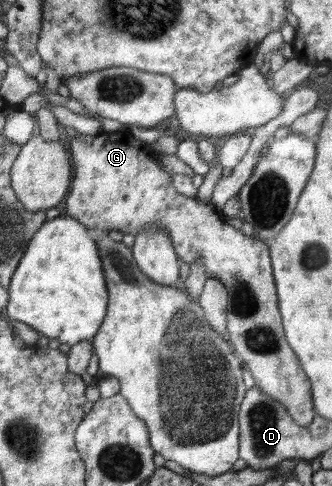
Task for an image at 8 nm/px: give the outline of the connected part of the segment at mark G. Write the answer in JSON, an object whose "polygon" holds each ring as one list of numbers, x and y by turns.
{"polygon":[[124,127,114,132,101,131,95,136,79,133,77,137,64,137,73,171,70,192,64,203,66,215,77,219,88,229,104,229,109,232,117,229,123,234,130,233,134,236,155,223,167,231,176,255,184,263,193,265,195,259,199,257,207,278,217,277,226,286,228,296,226,321,230,335,228,343,232,346,233,353,243,359,247,371,252,374,260,391,282,403,298,425,309,426,316,415,311,385,300,367,296,353,290,349,285,339,268,242,255,235,249,238,240,230,230,226,223,215,210,204,200,204,195,198,180,194,172,185,172,176,159,164,159,157,152,147,131,134,129,128]]}

